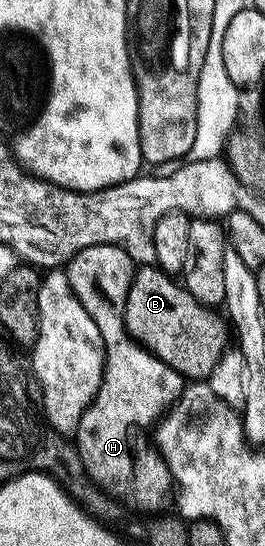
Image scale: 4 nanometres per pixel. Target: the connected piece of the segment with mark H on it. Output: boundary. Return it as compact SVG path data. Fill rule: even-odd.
M113 244L90 246L68 261L66 271L78 302L82 302L82 306L86 306L86 314L94 318L94 326L98 326L98 334L102 334L104 343L104 380L100 384L96 399L92 401L92 405L80 419L80 425L76 427L74 447L80 453L82 466L86 466L90 478L100 487L101 492L108 493L125 509L148 512L144 514L163 513L160 511L174 500L174 479L167 462L160 455L159 448L150 439L150 432L144 428L151 429L175 404L177 398L184 393L186 381L170 366L166 366L166 362L162 362L154 353L147 352L136 343L126 330L124 311L134 275L134 262L130 254L126 254L126 250Z

